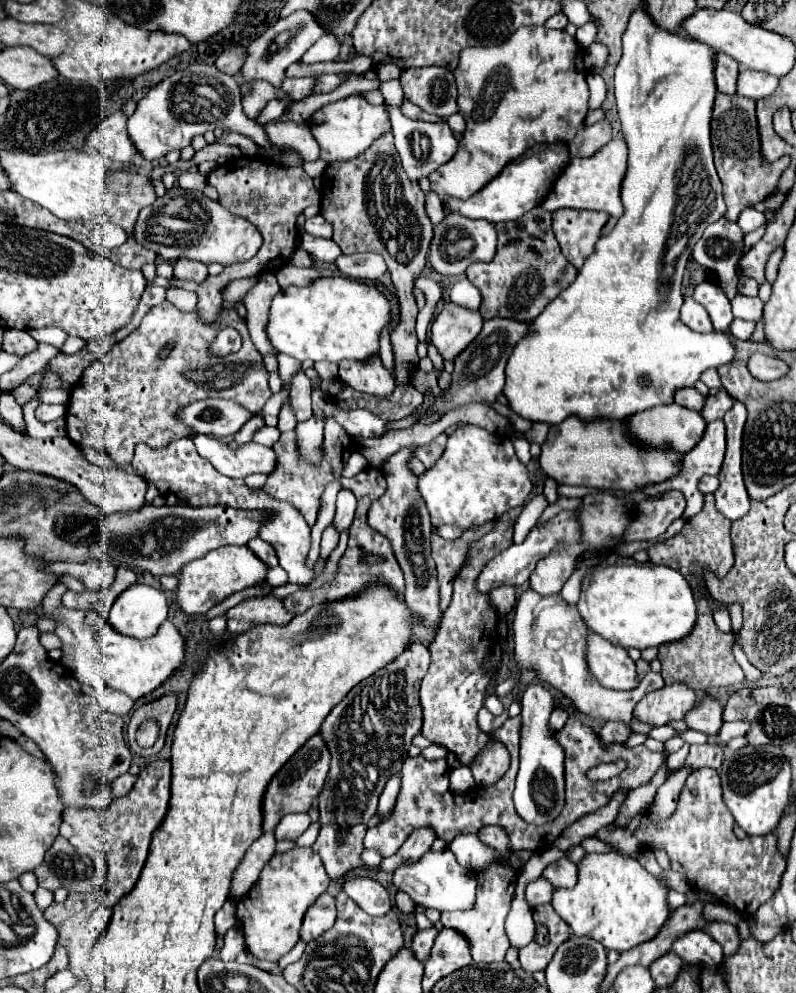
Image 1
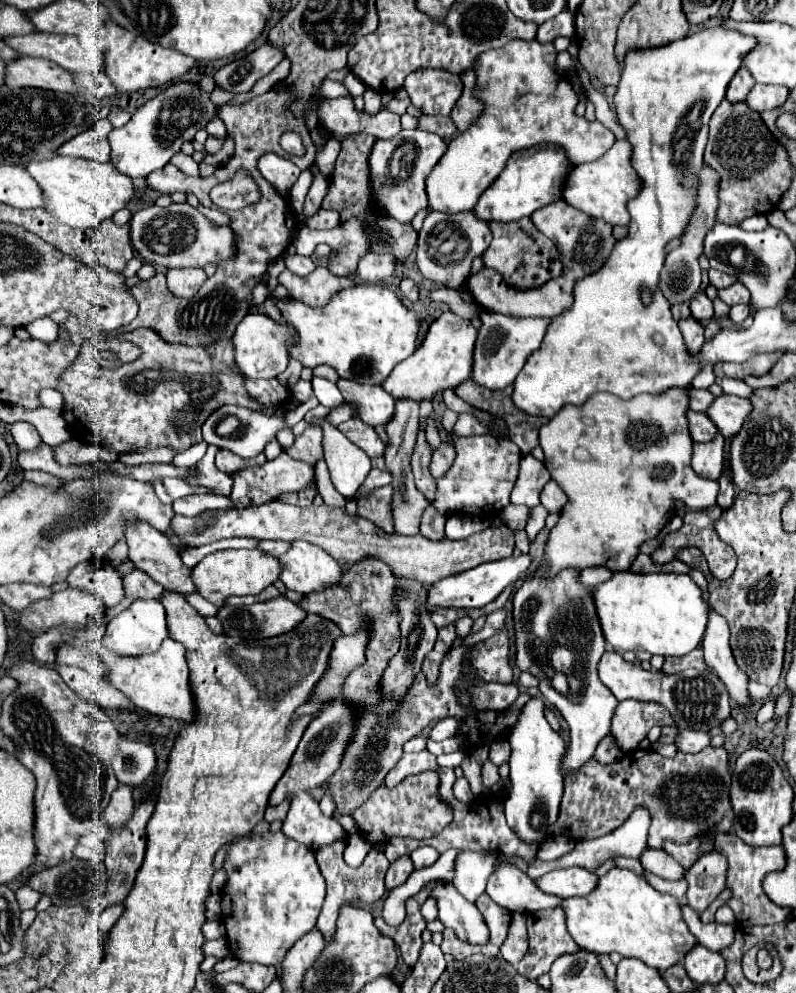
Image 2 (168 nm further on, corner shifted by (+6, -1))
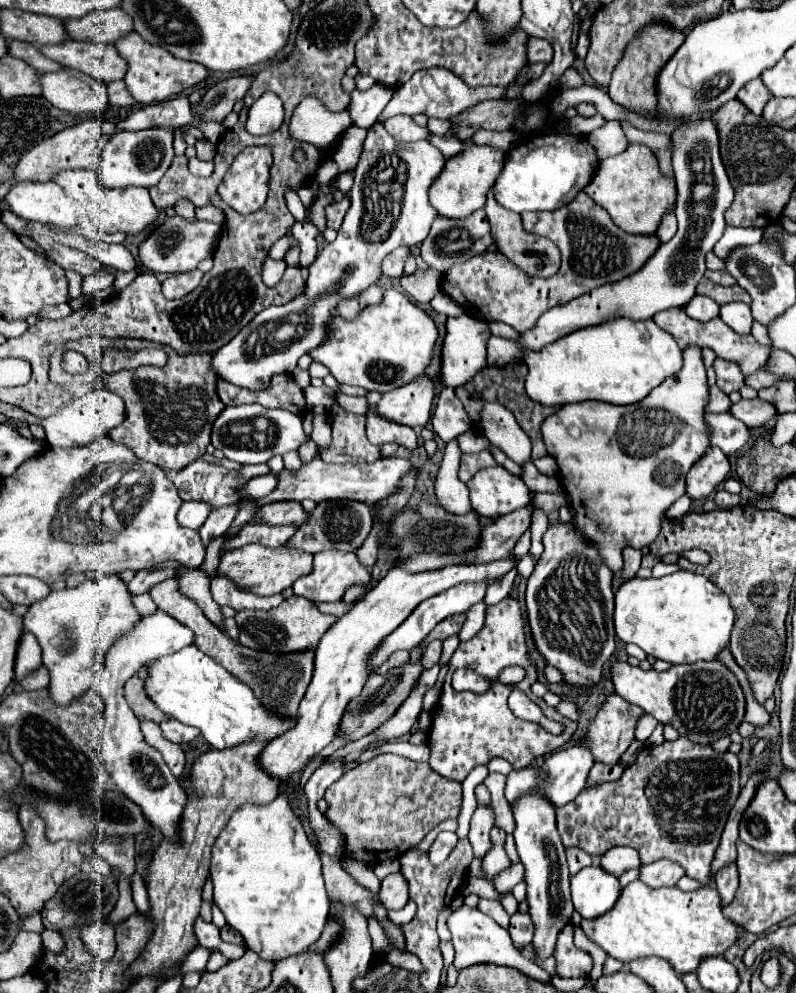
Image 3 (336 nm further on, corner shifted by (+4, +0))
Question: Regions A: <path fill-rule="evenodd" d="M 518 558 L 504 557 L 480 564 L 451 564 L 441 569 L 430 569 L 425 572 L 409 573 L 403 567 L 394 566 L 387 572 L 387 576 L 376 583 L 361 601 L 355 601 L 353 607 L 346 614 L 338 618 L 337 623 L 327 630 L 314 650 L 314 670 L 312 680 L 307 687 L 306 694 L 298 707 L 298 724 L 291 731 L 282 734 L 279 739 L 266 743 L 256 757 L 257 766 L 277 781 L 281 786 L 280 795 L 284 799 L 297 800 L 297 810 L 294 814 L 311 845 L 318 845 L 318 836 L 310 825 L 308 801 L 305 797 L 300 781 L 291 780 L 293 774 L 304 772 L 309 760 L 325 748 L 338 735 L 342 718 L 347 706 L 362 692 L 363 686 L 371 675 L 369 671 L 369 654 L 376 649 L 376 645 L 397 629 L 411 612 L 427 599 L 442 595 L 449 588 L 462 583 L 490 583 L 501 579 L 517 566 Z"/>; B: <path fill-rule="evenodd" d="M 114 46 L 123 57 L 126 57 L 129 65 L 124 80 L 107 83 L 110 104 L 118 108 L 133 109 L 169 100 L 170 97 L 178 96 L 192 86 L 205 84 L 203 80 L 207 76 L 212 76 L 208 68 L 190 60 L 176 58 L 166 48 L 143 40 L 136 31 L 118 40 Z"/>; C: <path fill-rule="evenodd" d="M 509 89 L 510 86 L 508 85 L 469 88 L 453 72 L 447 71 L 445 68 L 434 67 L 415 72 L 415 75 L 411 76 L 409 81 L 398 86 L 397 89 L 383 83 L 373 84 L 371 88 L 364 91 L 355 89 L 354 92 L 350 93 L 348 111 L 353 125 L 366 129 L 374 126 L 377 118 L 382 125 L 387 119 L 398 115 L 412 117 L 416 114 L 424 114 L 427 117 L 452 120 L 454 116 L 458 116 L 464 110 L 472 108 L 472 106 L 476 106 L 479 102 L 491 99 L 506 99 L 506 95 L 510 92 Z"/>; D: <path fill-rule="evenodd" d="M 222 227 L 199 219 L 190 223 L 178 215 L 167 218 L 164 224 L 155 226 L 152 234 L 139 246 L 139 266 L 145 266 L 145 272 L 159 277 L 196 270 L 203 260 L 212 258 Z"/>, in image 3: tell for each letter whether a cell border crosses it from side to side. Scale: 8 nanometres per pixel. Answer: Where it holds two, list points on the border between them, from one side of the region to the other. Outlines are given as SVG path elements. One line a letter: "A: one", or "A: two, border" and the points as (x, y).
A: one
B: two, border (124, 80), (126, 90), (139, 105)
C: two, border (394, 89), (390, 99), (380, 111), (378, 118)
D: one

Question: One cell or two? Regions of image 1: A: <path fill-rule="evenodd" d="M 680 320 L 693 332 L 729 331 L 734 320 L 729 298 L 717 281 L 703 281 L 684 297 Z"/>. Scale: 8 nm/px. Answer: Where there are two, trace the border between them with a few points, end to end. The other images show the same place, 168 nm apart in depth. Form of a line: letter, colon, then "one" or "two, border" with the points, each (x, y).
A: two, border (690, 292), (691, 296), (705, 310), (714, 330)

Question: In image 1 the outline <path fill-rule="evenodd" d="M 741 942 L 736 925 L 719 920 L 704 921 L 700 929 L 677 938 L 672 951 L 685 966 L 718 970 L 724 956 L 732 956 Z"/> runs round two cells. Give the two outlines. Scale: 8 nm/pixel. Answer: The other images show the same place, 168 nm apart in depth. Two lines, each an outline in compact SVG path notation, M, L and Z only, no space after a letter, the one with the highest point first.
M719 920L704 921L701 928L711 936L712 940L720 944L720 947L723 947L724 956L732 956L742 942L734 924Z
M702 928L686 932L672 944L672 951L685 966L694 965L698 969L718 970L723 963L723 947L720 947Z

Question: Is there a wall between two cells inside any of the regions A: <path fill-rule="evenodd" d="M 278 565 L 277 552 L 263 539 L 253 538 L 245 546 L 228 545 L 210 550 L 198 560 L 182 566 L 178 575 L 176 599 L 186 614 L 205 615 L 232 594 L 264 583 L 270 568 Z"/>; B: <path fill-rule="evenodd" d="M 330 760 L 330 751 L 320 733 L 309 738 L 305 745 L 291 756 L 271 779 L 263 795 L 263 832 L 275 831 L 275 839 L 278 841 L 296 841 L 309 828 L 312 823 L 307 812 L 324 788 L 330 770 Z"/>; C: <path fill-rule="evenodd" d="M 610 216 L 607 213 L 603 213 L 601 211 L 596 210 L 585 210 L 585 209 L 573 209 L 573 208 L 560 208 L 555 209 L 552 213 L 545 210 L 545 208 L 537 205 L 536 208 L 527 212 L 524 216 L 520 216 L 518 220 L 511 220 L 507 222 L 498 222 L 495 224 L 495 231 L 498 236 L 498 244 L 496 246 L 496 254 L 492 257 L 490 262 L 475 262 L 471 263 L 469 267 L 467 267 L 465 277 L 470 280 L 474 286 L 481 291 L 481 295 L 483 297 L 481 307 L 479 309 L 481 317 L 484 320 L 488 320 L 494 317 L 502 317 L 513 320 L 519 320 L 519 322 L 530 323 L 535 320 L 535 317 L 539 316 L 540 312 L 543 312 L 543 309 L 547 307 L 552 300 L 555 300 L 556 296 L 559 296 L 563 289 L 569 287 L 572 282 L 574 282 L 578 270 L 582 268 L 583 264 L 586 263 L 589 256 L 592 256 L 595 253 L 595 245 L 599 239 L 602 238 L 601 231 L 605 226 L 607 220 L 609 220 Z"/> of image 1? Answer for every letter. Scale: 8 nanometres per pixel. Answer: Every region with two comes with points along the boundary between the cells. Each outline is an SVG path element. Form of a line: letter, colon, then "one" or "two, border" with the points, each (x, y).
A: two, border (247, 545), (258, 557), (268, 569)
B: two, border (306, 812), (287, 813), (278, 822), (274, 830)
C: two, border (552, 213), (550, 215), (551, 228), (554, 237), (561, 253), (577, 271)

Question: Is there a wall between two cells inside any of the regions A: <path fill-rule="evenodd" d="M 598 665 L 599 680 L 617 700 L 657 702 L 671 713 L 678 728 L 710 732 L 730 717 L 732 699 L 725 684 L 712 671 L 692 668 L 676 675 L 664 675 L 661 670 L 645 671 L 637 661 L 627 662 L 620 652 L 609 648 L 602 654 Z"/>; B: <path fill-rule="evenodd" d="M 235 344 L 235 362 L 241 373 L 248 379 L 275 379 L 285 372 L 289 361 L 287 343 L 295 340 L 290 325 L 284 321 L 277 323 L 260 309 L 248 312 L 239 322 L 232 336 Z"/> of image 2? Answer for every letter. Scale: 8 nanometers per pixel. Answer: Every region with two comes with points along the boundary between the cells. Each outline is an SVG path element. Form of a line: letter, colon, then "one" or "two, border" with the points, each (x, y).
A: one
B: one

